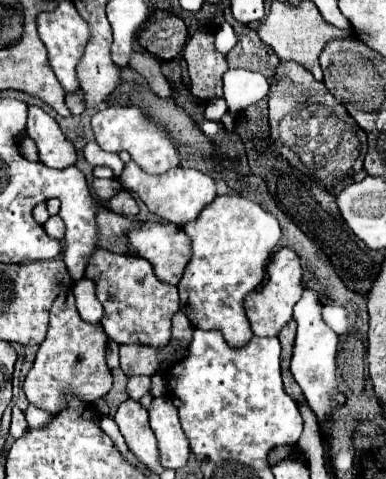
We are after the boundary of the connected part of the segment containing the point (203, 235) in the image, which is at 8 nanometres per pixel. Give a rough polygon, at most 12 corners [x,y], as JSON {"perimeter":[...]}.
{"perimeter":[[217,196],[183,226],[181,312],[237,348],[245,296],[281,238],[273,214]]}

